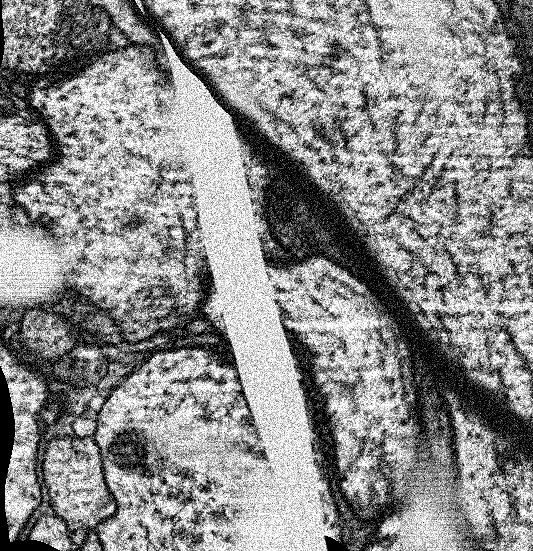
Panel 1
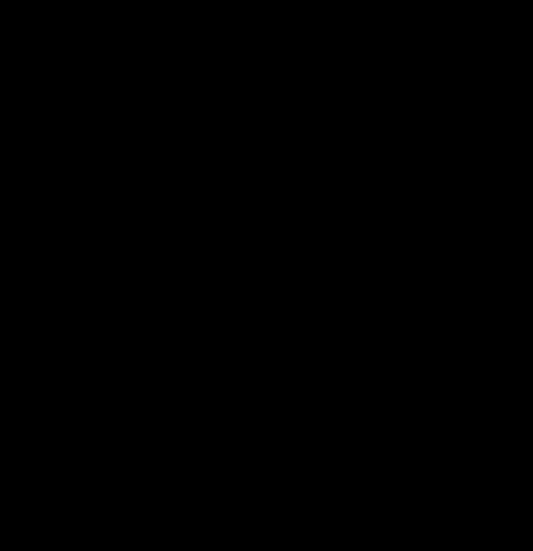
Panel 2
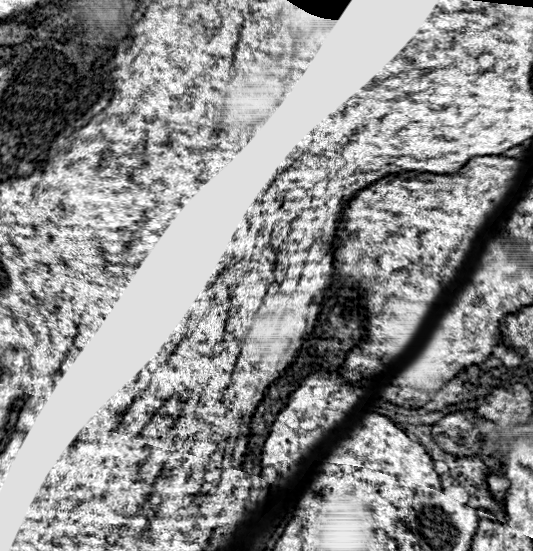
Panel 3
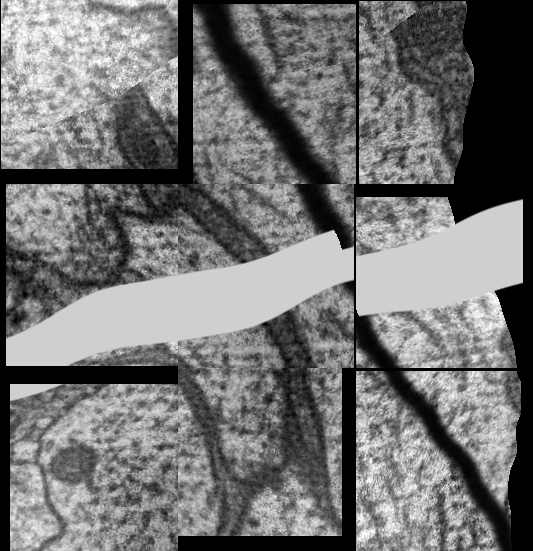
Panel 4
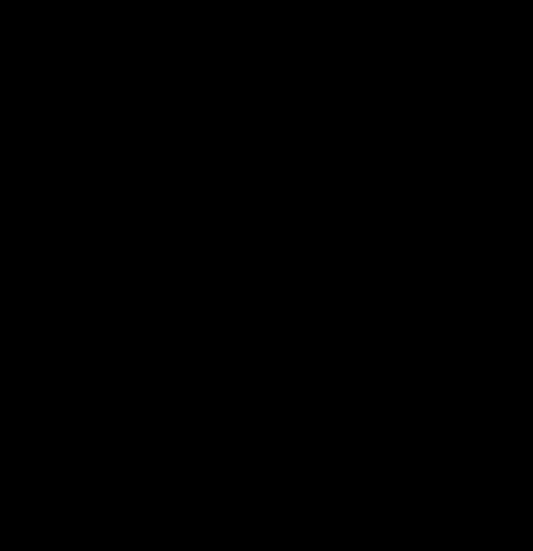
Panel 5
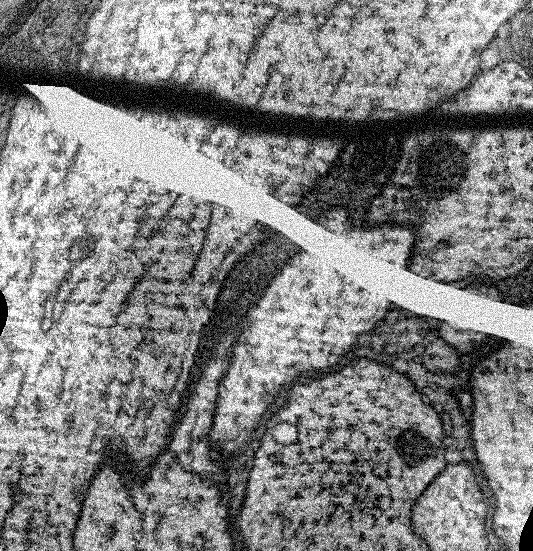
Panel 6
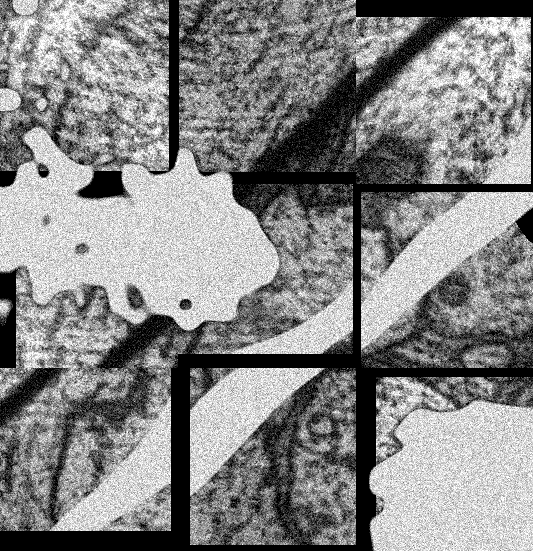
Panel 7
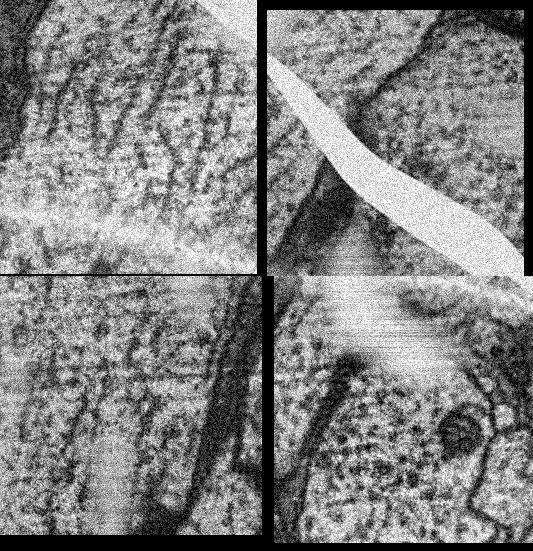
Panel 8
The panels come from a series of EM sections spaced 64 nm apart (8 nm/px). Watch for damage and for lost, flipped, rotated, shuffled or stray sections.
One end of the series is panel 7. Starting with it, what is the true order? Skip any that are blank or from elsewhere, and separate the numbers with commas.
7, 6, 8, 4, 1, 3

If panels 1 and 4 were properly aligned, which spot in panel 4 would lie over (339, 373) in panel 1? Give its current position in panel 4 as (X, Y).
(212, 377)

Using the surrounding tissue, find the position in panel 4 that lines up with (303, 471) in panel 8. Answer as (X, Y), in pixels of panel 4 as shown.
(219, 451)

